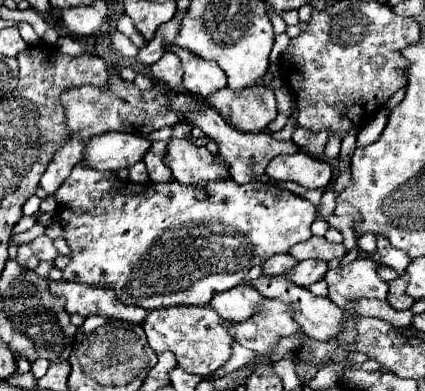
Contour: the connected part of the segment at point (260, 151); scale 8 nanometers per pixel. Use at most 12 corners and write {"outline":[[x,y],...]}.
{"outline":[[188,93],[172,107],[218,143],[236,183],[262,175],[276,155],[300,151],[292,139],[236,131]]}

